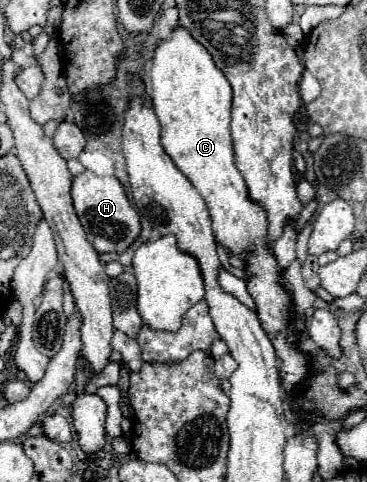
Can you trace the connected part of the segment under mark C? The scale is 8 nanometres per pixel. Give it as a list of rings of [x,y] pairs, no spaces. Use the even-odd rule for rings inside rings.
[[[177,26],[171,30],[167,40],[161,40],[155,48],[155,58],[151,64],[151,90],[155,114],[161,122],[161,144],[171,156],[175,166],[187,176],[187,180],[203,196],[217,242],[221,242],[231,254],[251,254],[247,256],[249,272],[249,292],[257,300],[257,314],[261,326],[269,334],[277,356],[283,360],[279,376],[285,390],[293,390],[309,374],[309,358],[297,350],[297,336],[289,330],[289,320],[281,316],[285,304],[291,296],[279,284],[281,272],[273,264],[273,254],[265,244],[267,216],[261,206],[249,200],[247,186],[233,162],[233,142],[229,134],[231,122],[231,84],[225,74],[215,66],[213,56],[203,44],[199,44],[187,28]]]

